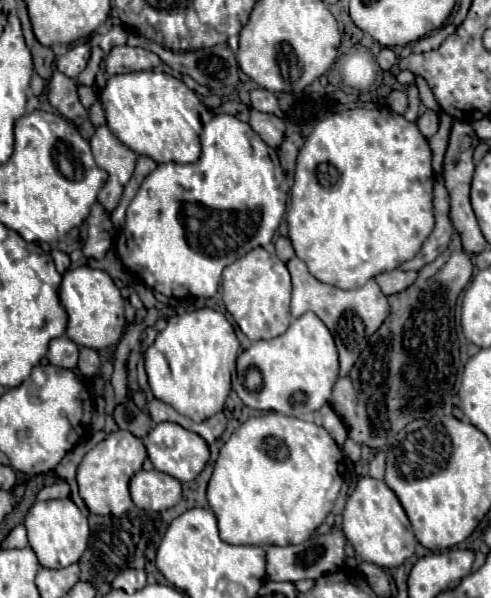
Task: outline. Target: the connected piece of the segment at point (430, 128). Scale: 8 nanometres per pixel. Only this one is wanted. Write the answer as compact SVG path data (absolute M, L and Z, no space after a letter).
M428 109L428 111L424 111L424 113L418 117L416 123L418 123L418 129L420 129L420 133L422 133L424 137L432 137L432 135L438 131L438 127L440 127L440 113Z

